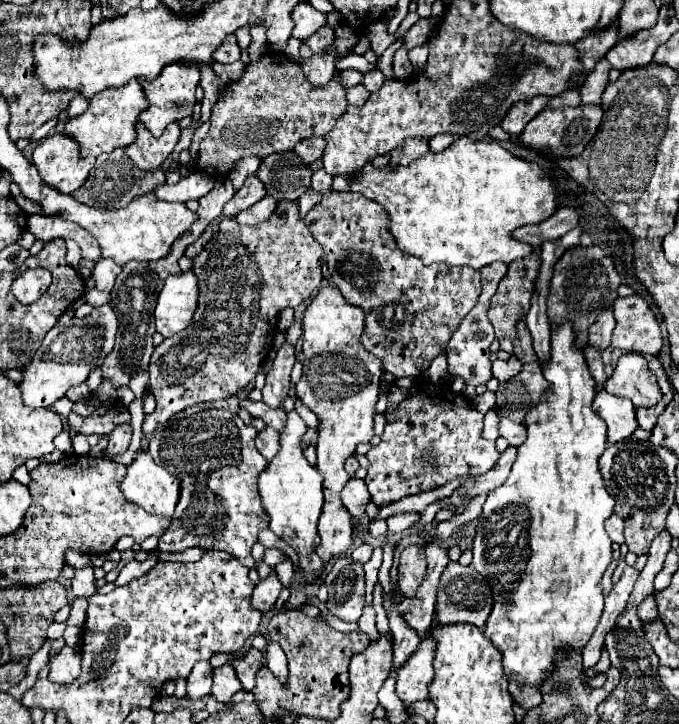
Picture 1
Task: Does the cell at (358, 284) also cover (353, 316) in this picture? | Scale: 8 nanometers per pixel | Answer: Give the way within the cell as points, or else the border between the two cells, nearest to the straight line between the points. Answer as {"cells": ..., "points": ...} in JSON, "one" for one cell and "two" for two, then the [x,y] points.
{"cells":"two","points":[[326,283],[336,286],[350,304],[358,306],[358,308],[364,311],[365,328],[361,337],[361,343],[370,354],[380,358],[385,375]]}

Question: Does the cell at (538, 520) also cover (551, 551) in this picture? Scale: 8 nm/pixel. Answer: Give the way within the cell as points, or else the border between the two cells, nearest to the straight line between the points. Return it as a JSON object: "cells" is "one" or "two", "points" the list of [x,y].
{"cells":"one","points":[[538,542]]}

